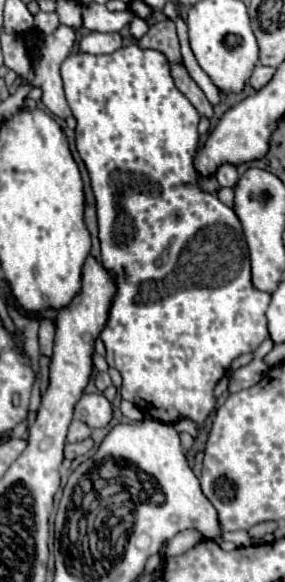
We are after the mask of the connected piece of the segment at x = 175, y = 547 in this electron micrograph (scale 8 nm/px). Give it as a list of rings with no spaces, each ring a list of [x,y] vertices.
[[[186,529],[186,531],[180,531],[178,535],[174,535],[168,545],[166,545],[166,551],[164,555],[166,557],[176,557],[176,555],[182,555],[186,551],[190,551],[194,545],[198,545],[200,541],[204,539],[204,535],[196,529]]]

